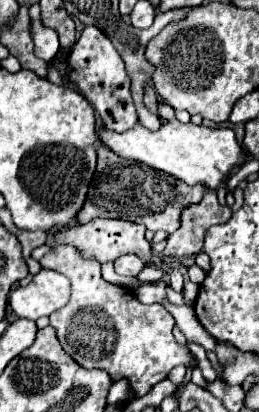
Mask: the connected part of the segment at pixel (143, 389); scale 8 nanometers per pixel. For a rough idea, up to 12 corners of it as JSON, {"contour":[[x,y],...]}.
{"contour":[[55,244],[71,280],[49,320],[83,368],[145,396],[195,364],[173,316],[105,282],[99,260]]}

